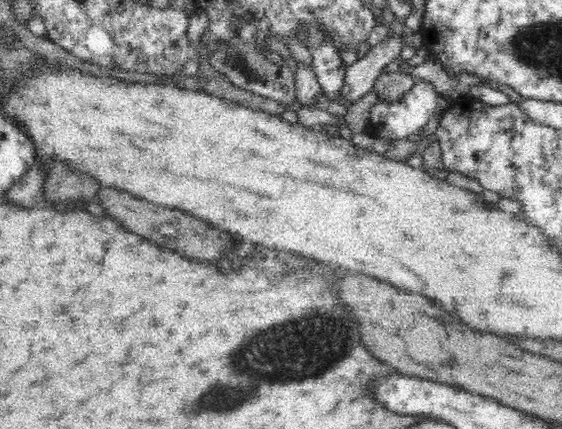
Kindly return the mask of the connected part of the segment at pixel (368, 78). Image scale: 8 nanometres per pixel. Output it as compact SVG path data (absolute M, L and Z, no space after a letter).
M404 20L393 25L388 23L388 38L368 54L347 68L346 78L340 92L344 105L352 106L368 92L372 91L376 80L383 74L382 68L401 56Z

